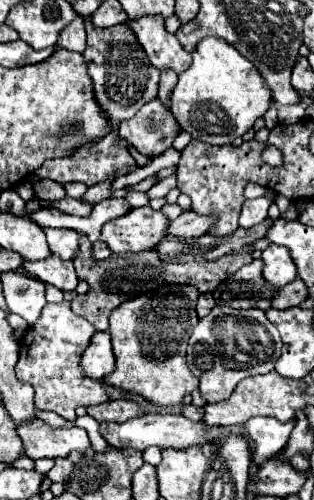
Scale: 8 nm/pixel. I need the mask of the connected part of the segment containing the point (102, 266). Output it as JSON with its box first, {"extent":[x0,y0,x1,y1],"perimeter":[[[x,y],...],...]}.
{"extent":[72,236,252,330],"perimeter":[[[80,236],[80,250],[74,256],[74,268],[80,280],[88,282],[88,296],[76,296],[72,300],[72,312],[86,318],[96,330],[108,330],[110,312],[122,304],[124,300],[132,300],[144,292],[156,290],[162,284],[194,284],[202,294],[216,290],[220,282],[232,276],[240,266],[248,264],[252,256],[248,252],[236,252],[224,256],[224,260],[214,262],[188,262],[188,264],[172,264],[162,262],[156,252],[138,252],[138,254],[112,254],[108,260],[94,260],[92,242],[88,236]]]}

